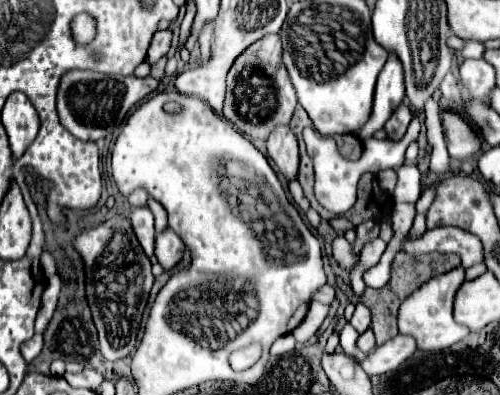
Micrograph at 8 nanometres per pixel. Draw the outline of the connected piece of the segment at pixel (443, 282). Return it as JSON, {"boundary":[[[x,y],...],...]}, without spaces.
{"boundary":[[[459,266],[453,272],[447,272],[445,276],[437,276],[429,280],[429,284],[423,284],[417,292],[413,292],[413,296],[409,296],[405,304],[401,304],[399,332],[413,336],[421,350],[445,350],[461,342],[465,336],[469,336],[469,328],[453,320],[453,300],[455,300],[457,290],[461,288],[463,274],[465,270],[463,266]]]}

